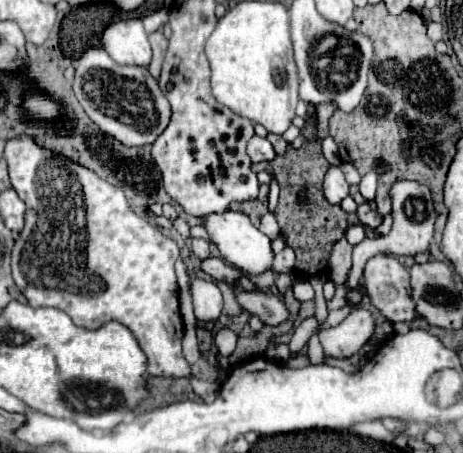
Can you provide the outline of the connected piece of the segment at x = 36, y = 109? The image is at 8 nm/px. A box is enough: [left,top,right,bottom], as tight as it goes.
[24,93,62,119]

